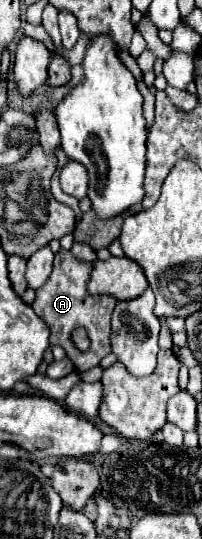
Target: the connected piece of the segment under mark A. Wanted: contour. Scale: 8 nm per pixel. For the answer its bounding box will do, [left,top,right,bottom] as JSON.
[32,250,116,372]

